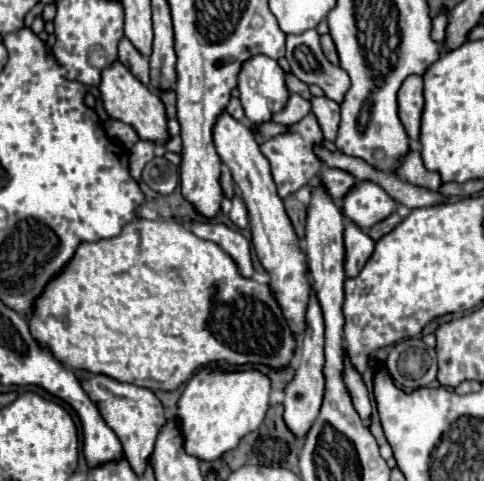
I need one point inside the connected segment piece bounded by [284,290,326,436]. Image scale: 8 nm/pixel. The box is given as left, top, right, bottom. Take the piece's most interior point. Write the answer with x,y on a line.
304,394

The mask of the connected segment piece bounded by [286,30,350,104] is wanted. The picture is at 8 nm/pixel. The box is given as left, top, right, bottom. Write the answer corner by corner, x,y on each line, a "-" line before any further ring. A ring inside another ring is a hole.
306,30
298,36
288,36
286,60
298,80
320,86
326,98
342,104
346,92
350,90
350,78
340,66
334,66
326,60
316,30

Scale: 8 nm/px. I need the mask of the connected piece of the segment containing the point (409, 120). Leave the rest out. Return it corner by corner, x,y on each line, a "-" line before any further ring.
408,76
398,92
398,114
406,128
406,134
410,140
420,138
420,118
424,108
424,96
422,96
422,78
420,76

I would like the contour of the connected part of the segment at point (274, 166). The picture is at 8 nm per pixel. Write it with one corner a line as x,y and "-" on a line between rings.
308,114
304,120
300,120
298,124
290,126
288,134
280,134
276,138
270,138
266,142
260,144
262,154
268,158
270,162
270,170
274,176
274,182
278,186
278,196
286,198
290,194
294,194
296,190
300,190
302,186
306,186
320,170
320,160
316,158
316,154
312,152
314,144
322,142
322,130
314,118
314,114

